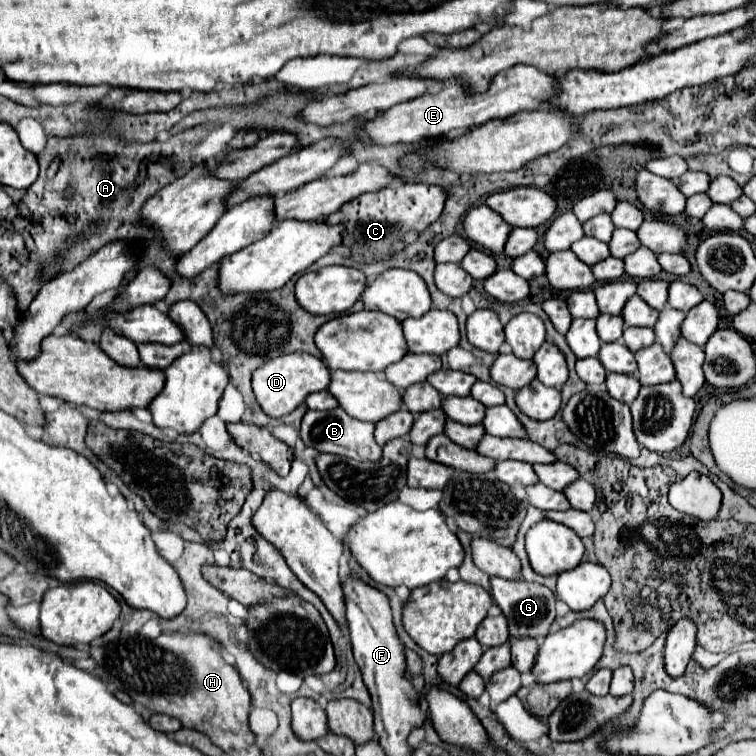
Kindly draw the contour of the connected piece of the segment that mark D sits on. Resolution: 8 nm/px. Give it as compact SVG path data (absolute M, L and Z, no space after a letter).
M290 353L290 355L280 355L276 359L266 361L262 367L258 367L252 375L252 389L256 395L256 401L264 409L266 415L270 417L284 417L292 413L304 399L314 393L326 389L330 383L330 371L324 365L322 359L310 355L310 353Z

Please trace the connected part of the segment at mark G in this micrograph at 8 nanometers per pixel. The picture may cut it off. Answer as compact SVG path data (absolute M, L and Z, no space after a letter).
M490 577L490 587L492 587L492 599L502 609L512 637L542 639L542 637L548 635L548 629L550 629L550 625L556 617L556 611L554 611L556 597L546 585L528 583L528 581L522 581L522 579L508 581L508 579L500 579L500 577Z

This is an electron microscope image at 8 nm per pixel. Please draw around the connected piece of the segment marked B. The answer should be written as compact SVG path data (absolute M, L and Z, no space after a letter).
M340 407L330 411L308 411L302 419L300 435L308 447L320 453L334 453L356 461L378 461L382 457L382 447L374 441L374 423L358 421Z

